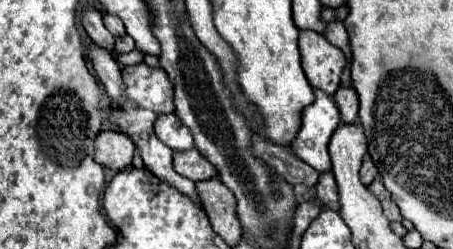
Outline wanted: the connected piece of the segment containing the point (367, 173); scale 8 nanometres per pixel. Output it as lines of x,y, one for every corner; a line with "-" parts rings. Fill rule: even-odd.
367,154
365,160
363,160
363,166
361,166
361,182
363,182
365,186
369,186
369,184
375,180
375,176
377,176
377,168
375,168
371,156

